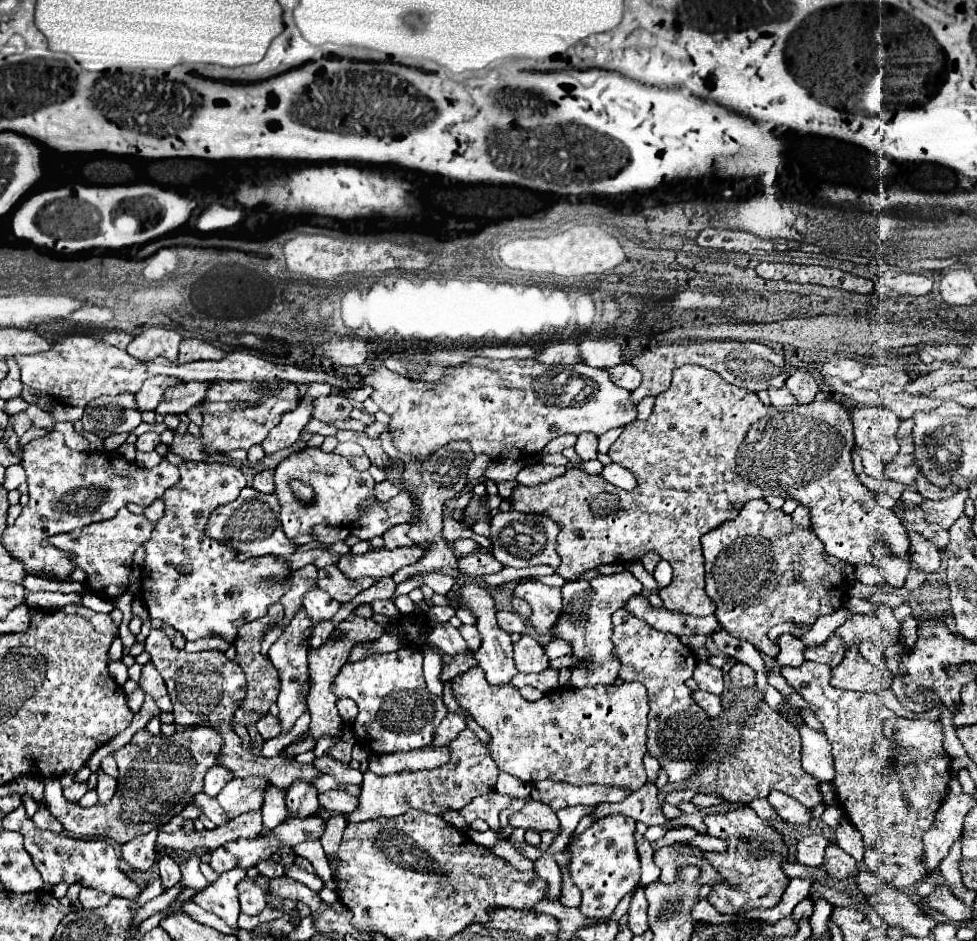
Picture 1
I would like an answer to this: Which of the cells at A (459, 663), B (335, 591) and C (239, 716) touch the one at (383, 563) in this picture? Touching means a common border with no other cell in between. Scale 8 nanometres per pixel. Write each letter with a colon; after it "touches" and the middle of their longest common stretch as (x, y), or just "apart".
A: apart
B: touches (350, 577)
C: apart

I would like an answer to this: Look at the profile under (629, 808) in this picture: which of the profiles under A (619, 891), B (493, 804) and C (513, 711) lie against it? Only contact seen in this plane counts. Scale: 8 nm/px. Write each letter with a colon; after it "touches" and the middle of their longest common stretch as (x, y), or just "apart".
A: touches (618, 813)
B: apart
C: touches (640, 787)

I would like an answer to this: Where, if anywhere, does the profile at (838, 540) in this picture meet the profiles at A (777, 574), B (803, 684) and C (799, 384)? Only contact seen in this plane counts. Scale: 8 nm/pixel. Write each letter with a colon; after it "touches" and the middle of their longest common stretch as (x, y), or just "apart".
A: touches (702, 549)
B: apart
C: touches (805, 403)

